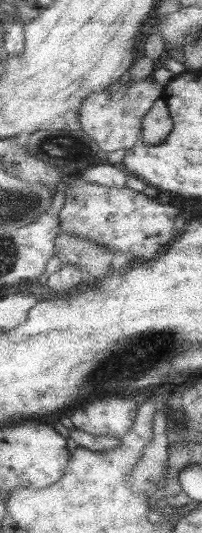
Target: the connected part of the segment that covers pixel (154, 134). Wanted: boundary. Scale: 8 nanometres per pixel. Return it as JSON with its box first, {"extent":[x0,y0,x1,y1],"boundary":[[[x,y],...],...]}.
{"extent":[141,98,173,146],"boundary":[[[160,98],[154,101],[141,126],[142,143],[146,146],[157,146],[170,135],[173,121],[165,100]]]}

